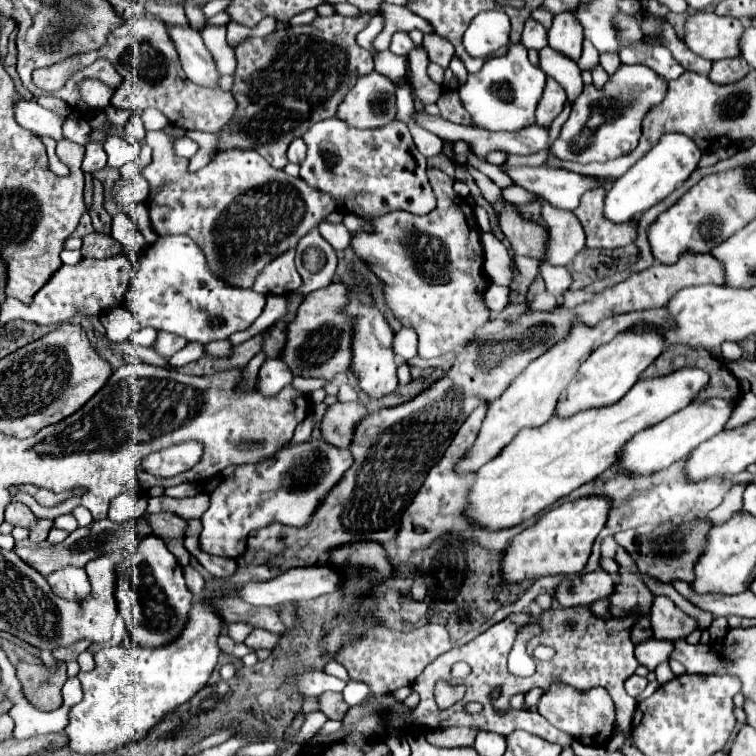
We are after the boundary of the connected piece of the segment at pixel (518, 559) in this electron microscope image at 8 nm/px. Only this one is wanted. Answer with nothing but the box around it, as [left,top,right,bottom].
[503,494,613,582]

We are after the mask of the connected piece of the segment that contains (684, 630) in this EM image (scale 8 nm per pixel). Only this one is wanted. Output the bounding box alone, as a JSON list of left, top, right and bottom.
[651,596,699,640]

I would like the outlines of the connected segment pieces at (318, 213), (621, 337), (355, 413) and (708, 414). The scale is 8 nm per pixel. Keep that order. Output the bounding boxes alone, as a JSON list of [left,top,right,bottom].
[[143,132,337,288],[557,330,667,418],[321,402,367,448],[617,398,735,474]]

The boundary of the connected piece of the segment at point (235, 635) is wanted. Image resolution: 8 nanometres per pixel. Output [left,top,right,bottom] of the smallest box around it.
[229,622,253,642]

